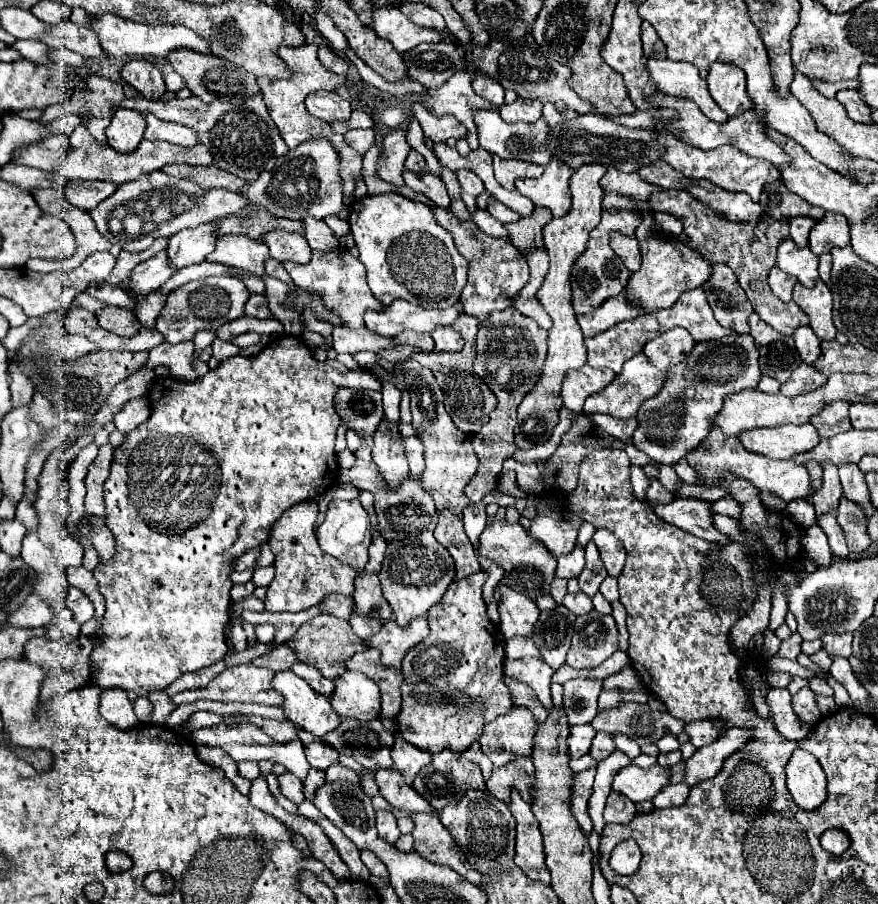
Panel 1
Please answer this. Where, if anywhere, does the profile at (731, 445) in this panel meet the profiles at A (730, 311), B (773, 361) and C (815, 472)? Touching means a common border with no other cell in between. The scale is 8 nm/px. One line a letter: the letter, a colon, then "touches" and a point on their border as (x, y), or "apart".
A: apart
B: apart
C: touches (809, 478)

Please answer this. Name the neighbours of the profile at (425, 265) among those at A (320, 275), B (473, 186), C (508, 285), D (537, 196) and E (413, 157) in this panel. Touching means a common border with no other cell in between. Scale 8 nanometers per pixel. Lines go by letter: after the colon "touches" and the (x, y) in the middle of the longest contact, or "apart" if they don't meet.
A: touches (368, 284)
B: apart
C: touches (455, 248)
D: apart
E: apart

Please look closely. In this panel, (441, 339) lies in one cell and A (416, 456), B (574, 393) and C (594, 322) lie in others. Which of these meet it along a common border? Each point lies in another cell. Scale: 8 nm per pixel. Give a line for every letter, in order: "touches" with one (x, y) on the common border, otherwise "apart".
A: apart
B: apart
C: apart

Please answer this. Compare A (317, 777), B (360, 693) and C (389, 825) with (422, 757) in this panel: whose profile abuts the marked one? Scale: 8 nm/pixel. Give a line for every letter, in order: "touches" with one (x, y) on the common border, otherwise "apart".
A: apart
B: apart
C: apart

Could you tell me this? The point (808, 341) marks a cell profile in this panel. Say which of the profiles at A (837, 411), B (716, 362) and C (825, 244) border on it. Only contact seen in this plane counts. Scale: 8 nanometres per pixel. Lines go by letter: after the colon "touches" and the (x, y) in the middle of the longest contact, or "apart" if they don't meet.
A: apart
B: apart
C: apart

